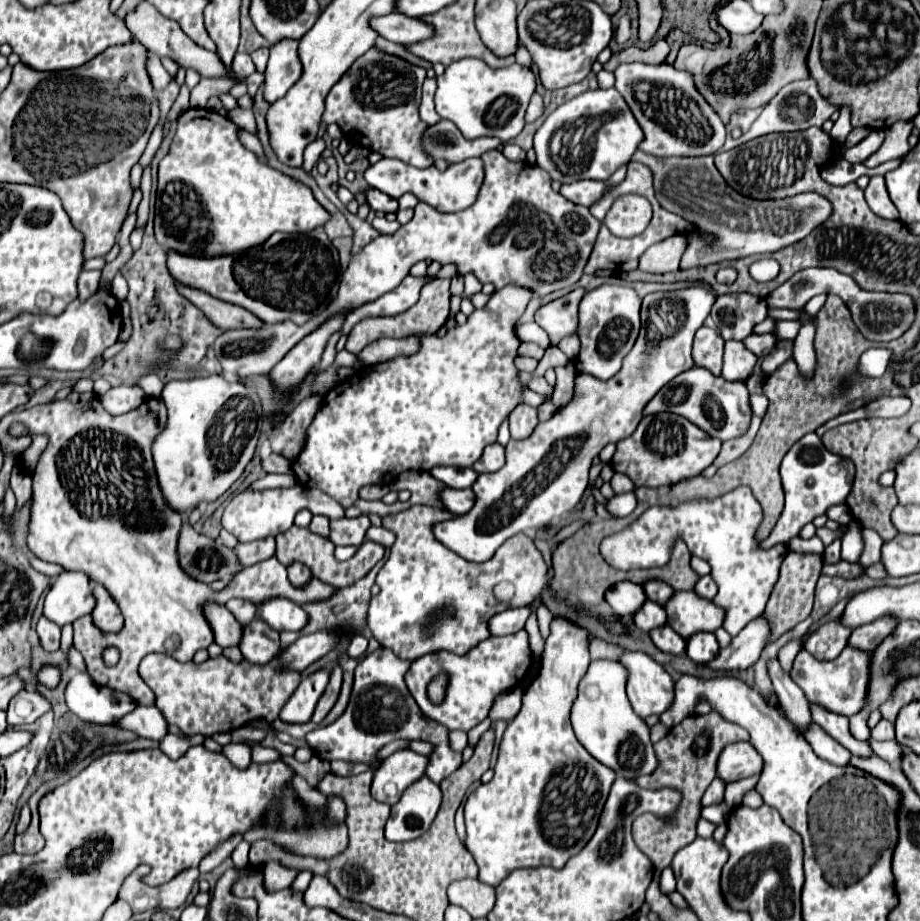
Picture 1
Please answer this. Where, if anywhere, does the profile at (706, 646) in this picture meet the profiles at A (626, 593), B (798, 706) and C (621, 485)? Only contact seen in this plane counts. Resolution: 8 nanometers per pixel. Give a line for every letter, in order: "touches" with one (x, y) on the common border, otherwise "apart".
A: apart
B: apart
C: apart

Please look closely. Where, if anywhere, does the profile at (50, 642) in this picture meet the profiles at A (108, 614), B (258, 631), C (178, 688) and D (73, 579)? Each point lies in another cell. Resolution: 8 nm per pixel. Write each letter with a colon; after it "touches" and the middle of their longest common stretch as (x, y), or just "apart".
A: apart
B: apart
C: apart
D: touches (52, 621)

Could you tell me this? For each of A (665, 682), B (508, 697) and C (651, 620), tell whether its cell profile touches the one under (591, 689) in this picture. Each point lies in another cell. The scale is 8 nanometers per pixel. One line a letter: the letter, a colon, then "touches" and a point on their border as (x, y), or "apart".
A: touches (626, 691)
B: apart
C: apart

